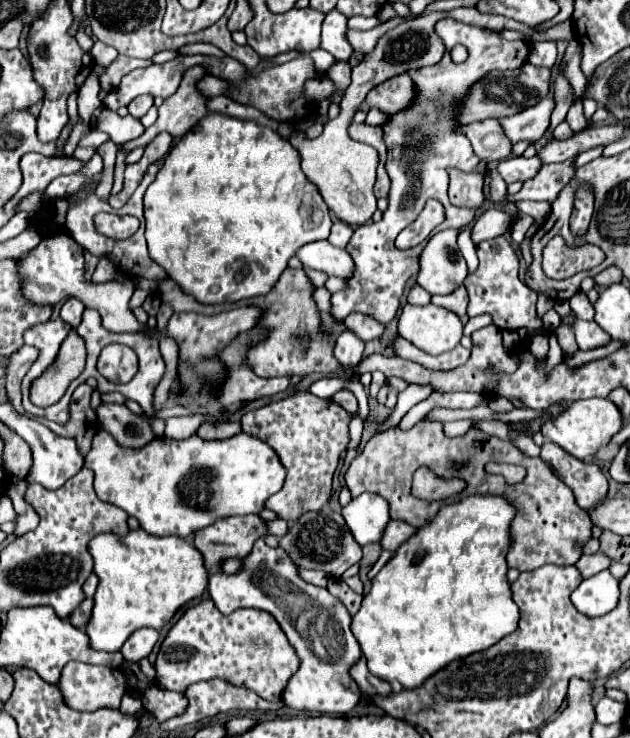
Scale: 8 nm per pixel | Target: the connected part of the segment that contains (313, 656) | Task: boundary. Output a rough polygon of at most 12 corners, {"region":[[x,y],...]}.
{"region":[[258,539],[234,575],[210,575],[222,615],[264,609],[300,669],[282,701],[346,715],[362,657],[350,613]]}

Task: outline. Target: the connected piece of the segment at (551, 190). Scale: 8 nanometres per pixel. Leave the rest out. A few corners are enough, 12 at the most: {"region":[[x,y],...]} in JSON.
{"region":[[550,163],[504,203],[554,201],[572,179],[570,163]]}

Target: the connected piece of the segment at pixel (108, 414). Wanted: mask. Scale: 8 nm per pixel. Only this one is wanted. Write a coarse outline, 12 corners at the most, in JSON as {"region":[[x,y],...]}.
{"region":[[100,403],[100,427],[124,447],[154,439],[148,421],[124,405]]}

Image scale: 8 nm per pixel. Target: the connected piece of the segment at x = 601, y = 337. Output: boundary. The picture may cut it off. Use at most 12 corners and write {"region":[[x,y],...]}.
{"region":[[594,321],[574,323],[576,343],[582,351],[604,347],[612,337]]}

